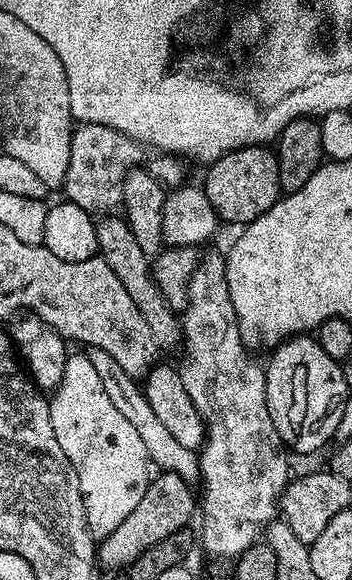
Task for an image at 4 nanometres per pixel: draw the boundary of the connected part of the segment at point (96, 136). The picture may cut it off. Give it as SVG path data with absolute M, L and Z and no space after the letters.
M83 124L72 133L69 172L62 184L66 201L92 212L115 212L123 206L123 182L140 165L144 147L134 138L101 124Z

